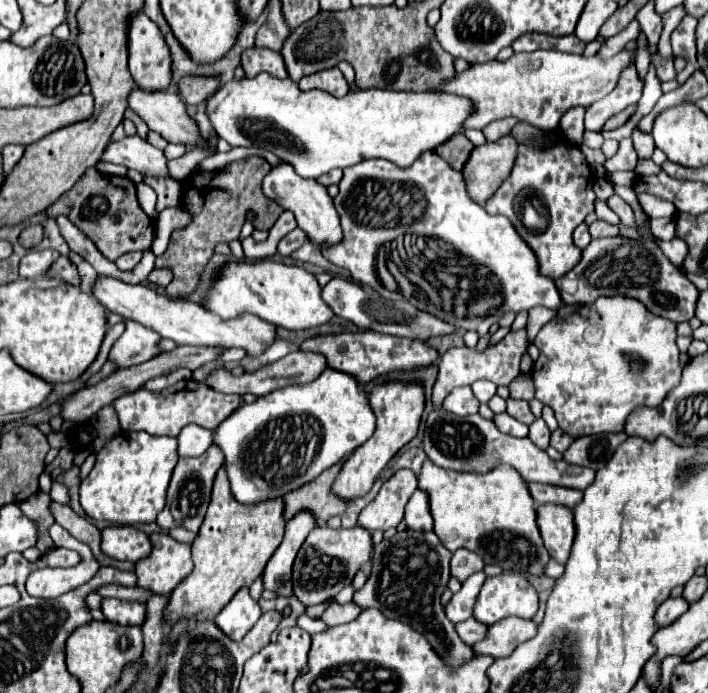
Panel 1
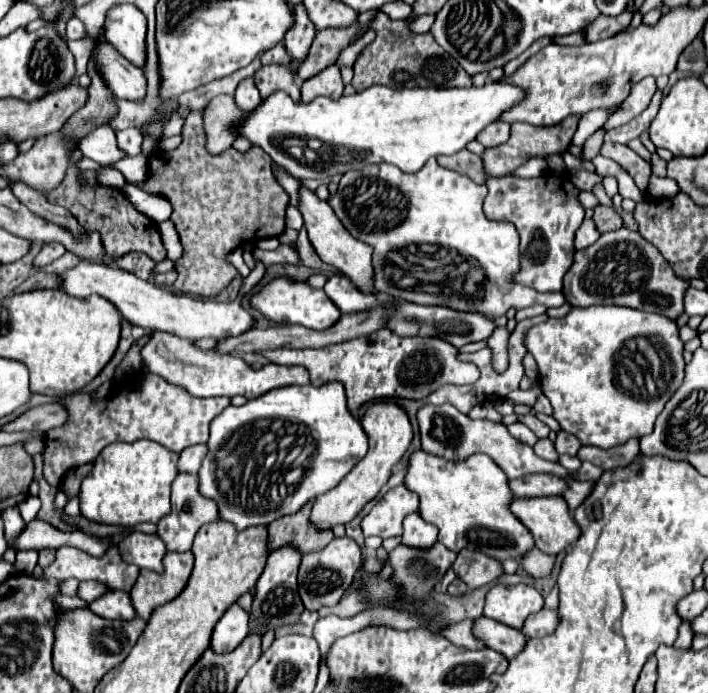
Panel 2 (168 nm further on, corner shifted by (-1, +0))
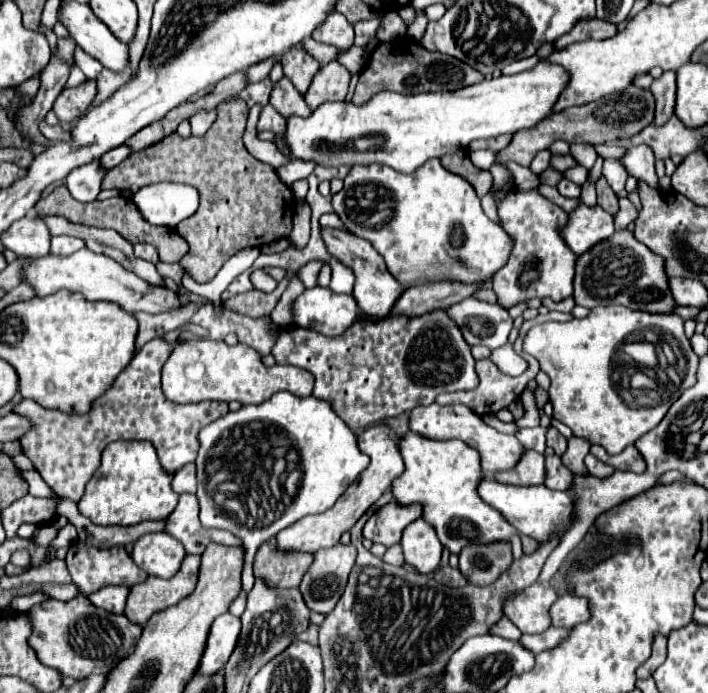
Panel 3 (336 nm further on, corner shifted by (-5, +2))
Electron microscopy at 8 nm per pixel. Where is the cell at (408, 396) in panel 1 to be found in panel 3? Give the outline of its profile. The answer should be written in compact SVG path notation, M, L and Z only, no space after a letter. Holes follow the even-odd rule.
M373 424L365 428L359 436L359 448L371 456L371 464L359 474L357 482L341 494L341 498L329 508L325 514L319 516L305 516L301 522L295 522L289 526L289 530L281 530L277 534L277 546L281 550L305 550L305 552L317 552L321 548L331 548L339 542L341 534L351 530L351 526L367 512L371 504L391 486L391 482L403 472L403 458L399 452L399 442L397 438L391 438L391 428L387 424Z

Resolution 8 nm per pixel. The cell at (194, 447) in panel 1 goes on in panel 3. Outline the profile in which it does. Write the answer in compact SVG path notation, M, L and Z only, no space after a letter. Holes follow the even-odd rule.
M189 462L183 466L183 470L179 470L173 476L173 490L177 494L183 492L195 492L197 490L197 470L195 470L195 462Z

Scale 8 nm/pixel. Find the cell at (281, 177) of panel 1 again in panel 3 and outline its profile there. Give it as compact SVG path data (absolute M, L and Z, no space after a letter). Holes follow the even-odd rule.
M321 228L321 236L325 242L327 252L337 258L341 264L345 264L347 268L353 270L355 274L355 290L353 290L353 298L357 298L357 304L361 308L361 312L365 314L373 314L373 316L387 316L395 304L395 300L399 298L399 294L403 292L403 286L389 274L385 260L381 258L381 254L363 238L357 238L355 234L351 234L349 230L339 230L339 228Z

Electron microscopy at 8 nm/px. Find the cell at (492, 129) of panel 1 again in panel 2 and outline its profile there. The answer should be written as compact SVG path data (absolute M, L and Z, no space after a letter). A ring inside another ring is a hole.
M497 122L497 124L491 124L489 128L485 128L485 132L481 132L477 136L477 140L485 146L485 148L495 148L503 142L509 140L509 124L507 122Z

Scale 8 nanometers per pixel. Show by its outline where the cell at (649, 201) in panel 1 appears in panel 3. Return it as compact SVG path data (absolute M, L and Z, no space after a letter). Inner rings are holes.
M607 158L603 162L603 176L607 178L609 186L615 190L615 192L621 192L625 188L625 182L629 178L629 172L627 168L623 166L621 160L613 160L613 158Z

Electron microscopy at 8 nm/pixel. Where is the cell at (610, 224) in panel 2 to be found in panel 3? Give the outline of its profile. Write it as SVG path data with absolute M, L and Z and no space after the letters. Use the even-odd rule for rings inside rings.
M601 176L597 182L597 204L609 212L611 216L615 216L619 212L619 204L617 204L617 194L613 194L613 190L609 188L607 180Z

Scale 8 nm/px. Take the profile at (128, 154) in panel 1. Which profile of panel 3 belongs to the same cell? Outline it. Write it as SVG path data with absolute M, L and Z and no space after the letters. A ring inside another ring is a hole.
M41 122L39 130L41 130L41 134L47 136L51 142L63 142L65 138L69 138L69 132L65 132L61 126L47 126L45 122Z

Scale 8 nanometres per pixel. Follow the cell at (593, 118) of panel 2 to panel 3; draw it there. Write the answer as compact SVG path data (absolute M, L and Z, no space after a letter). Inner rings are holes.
M571 144L571 156L573 156L583 168L589 170L589 168L593 166L593 162L595 162L597 152L595 152L593 144Z

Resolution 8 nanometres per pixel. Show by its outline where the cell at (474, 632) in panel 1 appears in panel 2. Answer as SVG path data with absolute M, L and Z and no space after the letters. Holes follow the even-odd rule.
M485 616L475 620L475 634L485 642L485 646L501 652L507 658L515 658L519 652L523 652L527 640L529 640L521 630L509 628L501 622L489 620Z

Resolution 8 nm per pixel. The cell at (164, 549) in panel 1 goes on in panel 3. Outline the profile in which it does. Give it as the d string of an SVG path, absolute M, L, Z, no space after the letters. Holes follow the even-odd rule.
M185 556L173 578L163 580L149 576L145 582L133 586L127 598L125 616L135 624L145 624L153 612L179 604L195 588L199 562L199 556Z

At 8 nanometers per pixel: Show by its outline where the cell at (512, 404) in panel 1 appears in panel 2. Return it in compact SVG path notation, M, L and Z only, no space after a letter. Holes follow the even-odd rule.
M527 414L527 416L519 416L519 420L523 422L523 424L527 424L539 438L547 438L549 436L549 426L547 424L543 424L541 420L537 420L533 414Z

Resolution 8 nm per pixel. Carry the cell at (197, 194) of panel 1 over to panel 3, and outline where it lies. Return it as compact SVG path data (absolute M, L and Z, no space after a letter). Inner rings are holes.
M233 98L217 106L217 120L205 136L181 138L177 132L149 146L149 150L133 152L125 162L115 166L103 178L103 188L139 190L143 184L179 182L193 186L201 196L197 214L185 218L177 232L187 240L189 252L181 258L181 266L191 272L197 282L211 282L221 266L247 246L265 246L285 238L291 232L297 200L277 172L251 156L243 144L249 108L245 100Z

